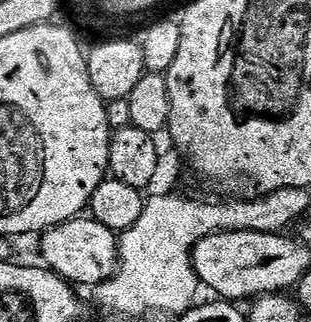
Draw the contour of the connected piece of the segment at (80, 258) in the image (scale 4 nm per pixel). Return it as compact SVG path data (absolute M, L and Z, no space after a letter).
M91 218L68 220L49 228L39 237L40 256L48 271L56 273L73 286L106 283L120 266L120 242L117 233L110 231L102 222Z

